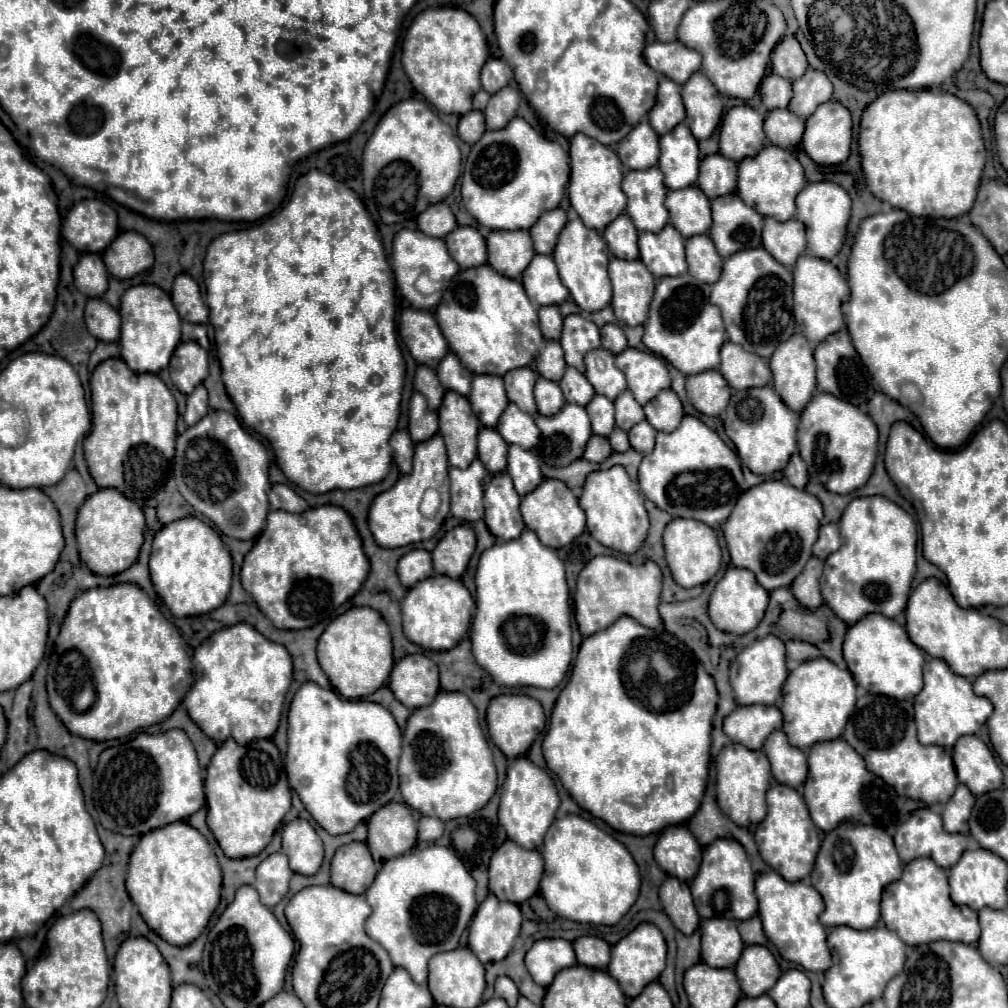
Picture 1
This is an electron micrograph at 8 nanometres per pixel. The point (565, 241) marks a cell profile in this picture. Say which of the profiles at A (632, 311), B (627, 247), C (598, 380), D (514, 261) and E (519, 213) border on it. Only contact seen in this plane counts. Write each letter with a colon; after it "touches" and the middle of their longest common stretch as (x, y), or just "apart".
A: touches (610, 280)
B: touches (605, 242)
C: apart
D: apart
E: apart

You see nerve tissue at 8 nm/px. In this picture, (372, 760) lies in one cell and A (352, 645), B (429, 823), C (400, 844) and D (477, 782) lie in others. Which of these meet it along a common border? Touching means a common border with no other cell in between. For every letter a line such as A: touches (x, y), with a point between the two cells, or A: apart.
A: touches (345, 697)
B: apart
C: touches (380, 808)
D: touches (398, 763)

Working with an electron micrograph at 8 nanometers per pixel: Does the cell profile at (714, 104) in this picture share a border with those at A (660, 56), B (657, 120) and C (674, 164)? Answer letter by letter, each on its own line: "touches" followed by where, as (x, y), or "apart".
A: touches (690, 76)
B: touches (682, 103)
C: touches (690, 130)

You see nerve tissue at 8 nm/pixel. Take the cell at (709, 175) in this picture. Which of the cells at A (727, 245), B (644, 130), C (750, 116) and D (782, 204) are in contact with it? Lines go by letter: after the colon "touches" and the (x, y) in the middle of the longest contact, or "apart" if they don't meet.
A: touches (723, 195)
B: apart
C: touches (727, 157)
D: touches (736, 177)

